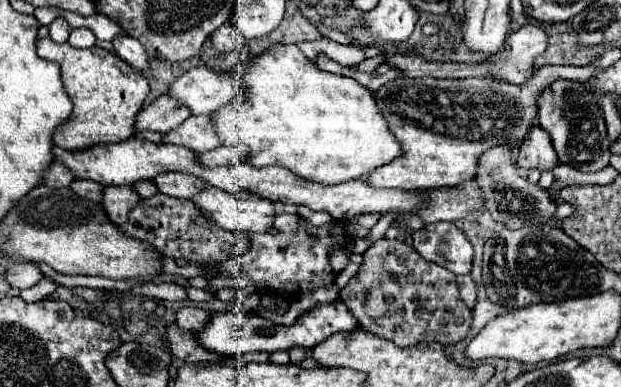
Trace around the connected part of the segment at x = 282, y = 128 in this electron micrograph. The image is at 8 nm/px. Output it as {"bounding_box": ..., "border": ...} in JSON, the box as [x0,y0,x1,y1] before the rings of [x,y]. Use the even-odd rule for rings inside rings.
{"bounding_box":[163,44,403,184],"border":[[[273,44],[261,56],[253,58],[249,72],[243,74],[243,86],[245,86],[243,102],[233,102],[217,110],[213,114],[213,122],[211,116],[189,116],[181,126],[167,132],[163,142],[191,148],[197,154],[209,152],[221,146],[221,142],[225,146],[233,146],[241,142],[251,148],[251,156],[249,156],[251,166],[255,168],[283,166],[305,180],[313,180],[321,184],[339,184],[345,180],[363,178],[373,168],[379,168],[403,154],[401,144],[397,144],[397,138],[389,132],[383,112],[379,112],[377,108],[375,94],[353,78],[319,70],[293,44],[291,46]]]}

